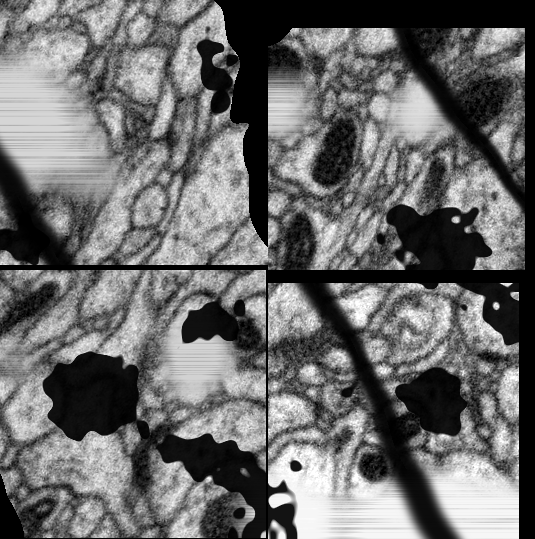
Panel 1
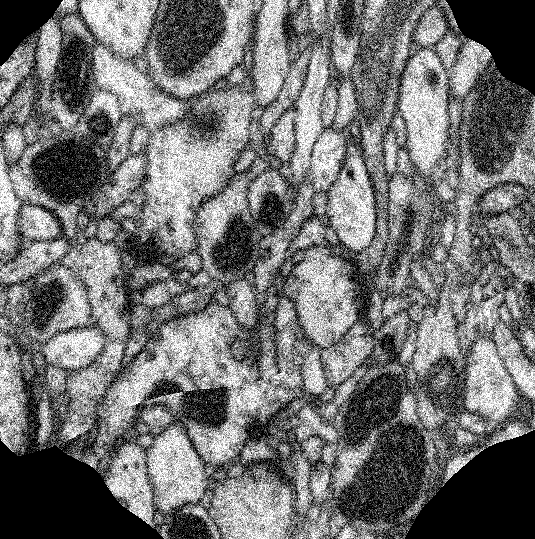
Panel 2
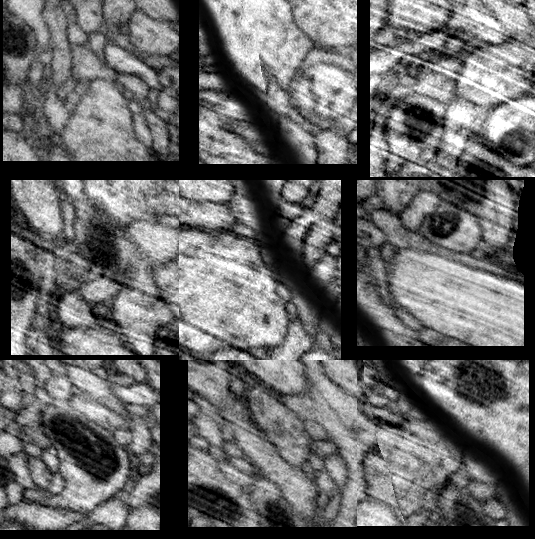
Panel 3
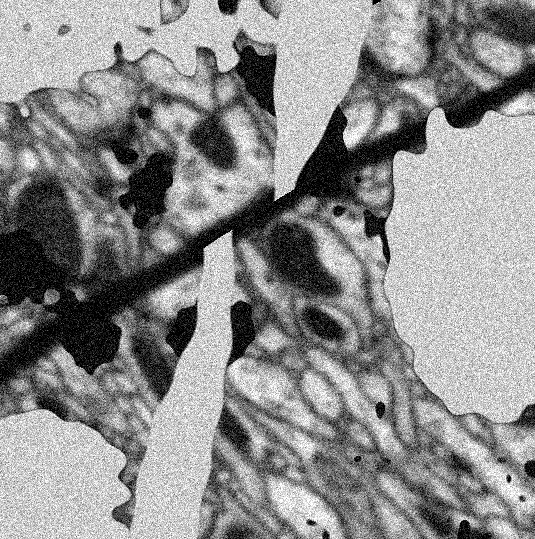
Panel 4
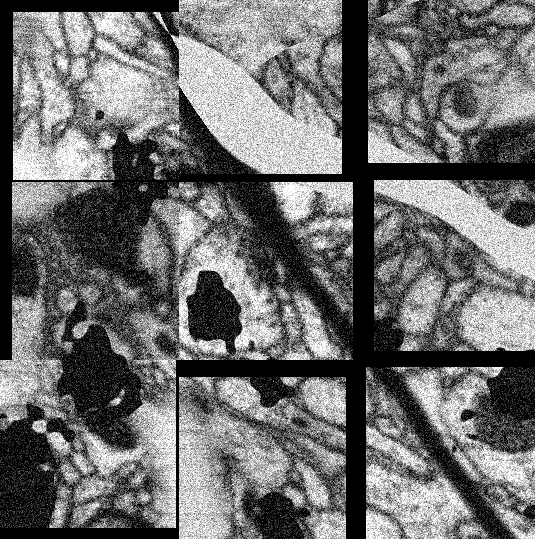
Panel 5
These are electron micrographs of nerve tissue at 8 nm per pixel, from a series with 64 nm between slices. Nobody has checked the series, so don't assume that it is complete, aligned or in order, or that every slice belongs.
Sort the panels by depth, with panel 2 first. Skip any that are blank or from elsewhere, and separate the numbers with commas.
2, 4, 5, 1, 3

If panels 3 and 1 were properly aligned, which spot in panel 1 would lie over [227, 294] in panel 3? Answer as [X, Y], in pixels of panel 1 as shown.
[494, 235]

